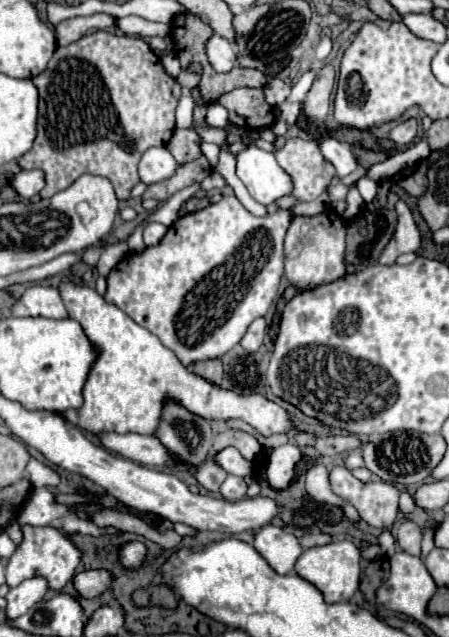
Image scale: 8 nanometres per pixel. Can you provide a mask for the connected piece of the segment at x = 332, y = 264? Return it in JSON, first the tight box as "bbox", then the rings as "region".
{"bbox":[284,210,346,292],"region":[[[324,210],[312,218],[294,218],[284,240],[284,274],[298,292],[340,280],[346,274],[346,224],[340,216],[328,216]]]}

